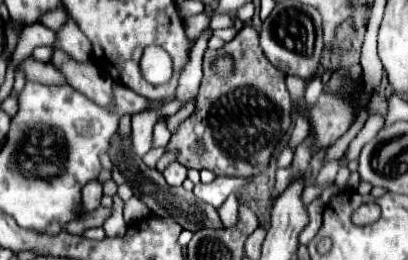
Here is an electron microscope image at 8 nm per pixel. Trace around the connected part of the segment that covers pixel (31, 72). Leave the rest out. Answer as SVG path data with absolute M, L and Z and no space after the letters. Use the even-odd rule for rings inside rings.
M28 58L26 62L22 62L20 68L24 68L24 72L26 72L26 80L34 80L34 82L42 82L42 84L68 84L66 76L52 62L42 64L42 62Z

